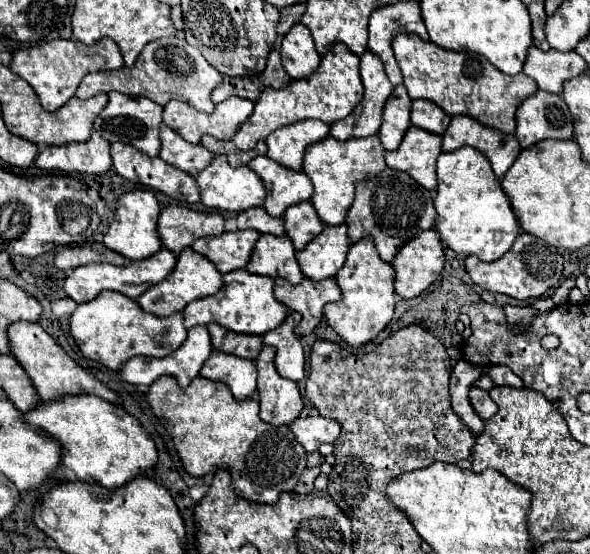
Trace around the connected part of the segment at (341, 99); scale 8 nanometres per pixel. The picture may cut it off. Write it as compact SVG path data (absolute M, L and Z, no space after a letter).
M337 43L319 63L317 71L305 79L291 81L285 89L263 89L261 97L255 103L251 117L239 127L233 137L233 143L243 149L251 151L259 139L265 139L269 133L283 125L291 125L303 119L321 119L323 123L331 125L333 121L345 119L353 107L363 97L363 83L359 75L359 57L351 53L343 43Z

